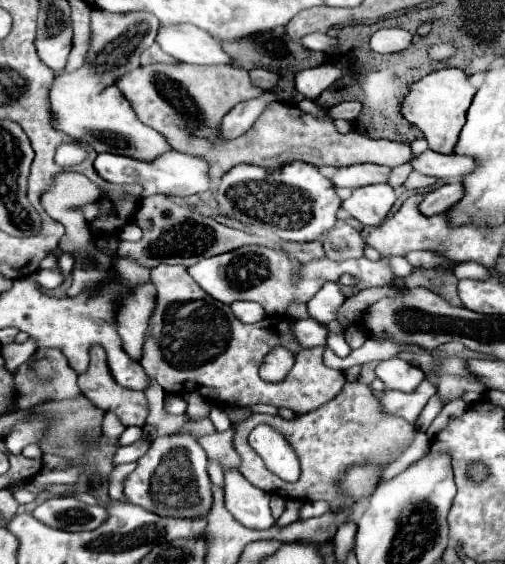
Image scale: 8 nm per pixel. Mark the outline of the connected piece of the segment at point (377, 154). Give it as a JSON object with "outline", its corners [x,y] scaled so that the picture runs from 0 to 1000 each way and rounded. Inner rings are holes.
{"outline":[[[303,112],[303,115],[279,115],[251,133],[240,133],[228,151],[236,161],[251,172],[259,183],[267,204],[275,215],[291,218],[307,232],[315,232],[331,254],[339,254],[339,264],[370,275],[386,275],[398,282],[410,282],[414,289],[414,310],[418,317],[434,317],[434,310],[446,310],[457,296],[473,289],[493,289],[493,293],[513,293],[513,296],[549,296],[568,285],[604,285],[616,293],[659,293],[659,296],[687,296],[703,289],[747,289],[762,296],[786,296],[798,293],[814,282],[814,261],[802,254],[786,250],[766,250],[766,246],[731,246],[707,232],[695,232],[687,239],[675,239],[663,232],[659,211],[648,207],[644,215],[632,215],[616,207],[612,200],[596,197],[584,186],[568,183],[533,183],[529,193],[517,200],[517,207],[505,215],[497,232],[469,246],[442,246],[438,243],[438,211],[442,204],[469,186],[473,179],[489,179],[497,172],[517,168],[517,158],[505,154],[493,140],[493,129],[485,122],[469,119],[450,119],[450,115],[370,115],[370,112]]]}

